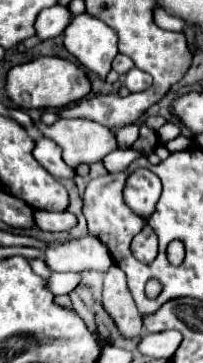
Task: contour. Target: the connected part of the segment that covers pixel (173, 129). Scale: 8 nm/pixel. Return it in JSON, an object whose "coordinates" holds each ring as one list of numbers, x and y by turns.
{"coordinates":[[167,122,164,124,160,131,158,131,158,138,160,141,169,141,181,134,181,127,174,122]]}

